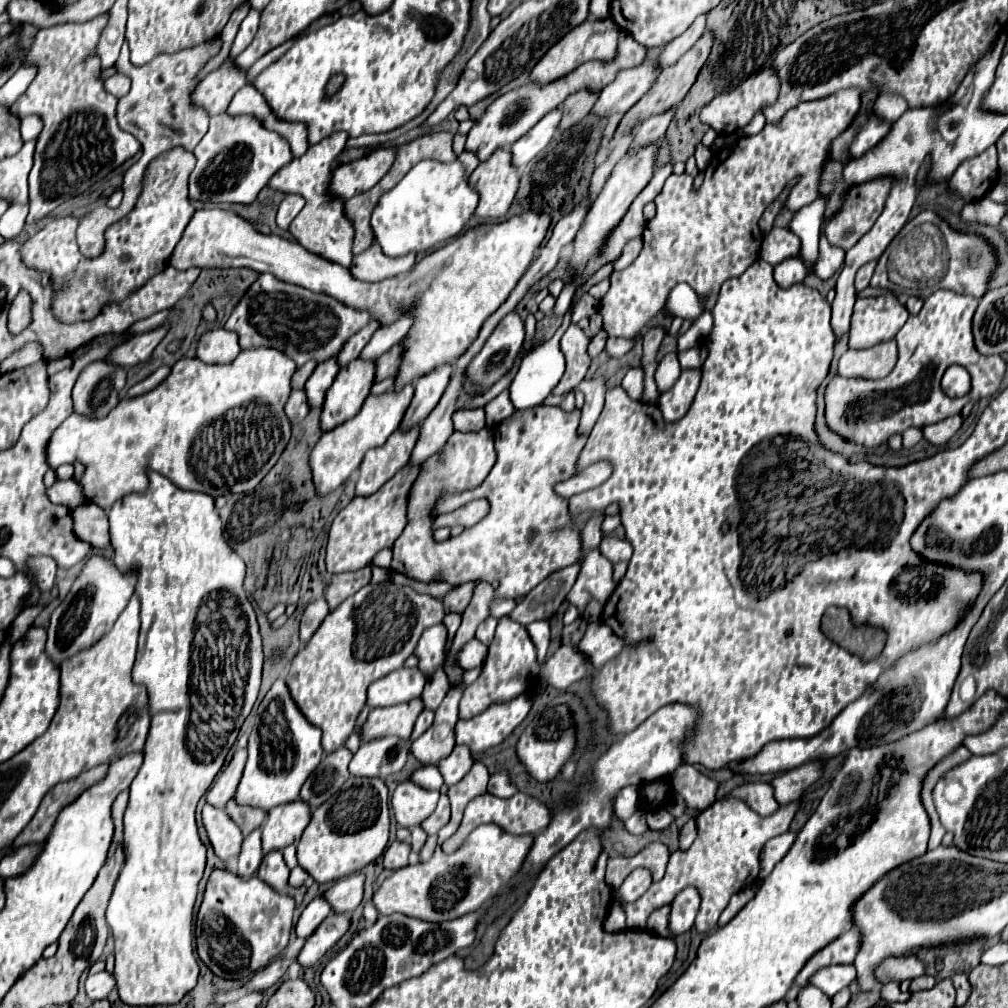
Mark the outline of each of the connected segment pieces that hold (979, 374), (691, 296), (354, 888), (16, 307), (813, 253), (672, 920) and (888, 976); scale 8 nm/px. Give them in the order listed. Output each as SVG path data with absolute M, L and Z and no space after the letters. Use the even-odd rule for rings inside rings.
M936 290L928 296L920 314L910 316L896 334L898 362L888 376L880 380L862 380L836 374L830 380L824 392L828 428L846 442L878 448L888 444L890 436L902 434L910 426L922 428L940 422L960 414L968 402L994 396L1004 378L1006 360L1002 356L982 356L976 352L972 340L972 316L976 306L978 298L950 290ZM952 364L960 364L972 374L972 390L962 398L948 398L940 388L942 374Z
M680 283L670 292L668 302L666 302L666 310L672 316L688 318L694 322L698 316L702 316L706 312L706 304L704 304L702 296L698 296L688 284Z
M354 874L346 876L346 880L334 882L334 886L330 886L322 896L330 904L332 912L350 914L362 902L362 892L364 892L364 876Z
M20 292L10 308L10 322L8 328L12 334L22 332L30 324L30 296L26 292Z
M820 196L812 204L794 212L790 220L790 230L802 240L802 254L810 256L812 264L818 260L818 238L824 210L826 210L826 196Z
M684 888L670 904L670 918L668 918L668 930L678 936L692 928L696 912L700 908L700 896L696 888Z
M896 956L896 960L882 960L878 968L874 970L874 976L878 984L884 984L886 980L906 980L906 978L916 978L924 974L924 964L914 956Z

